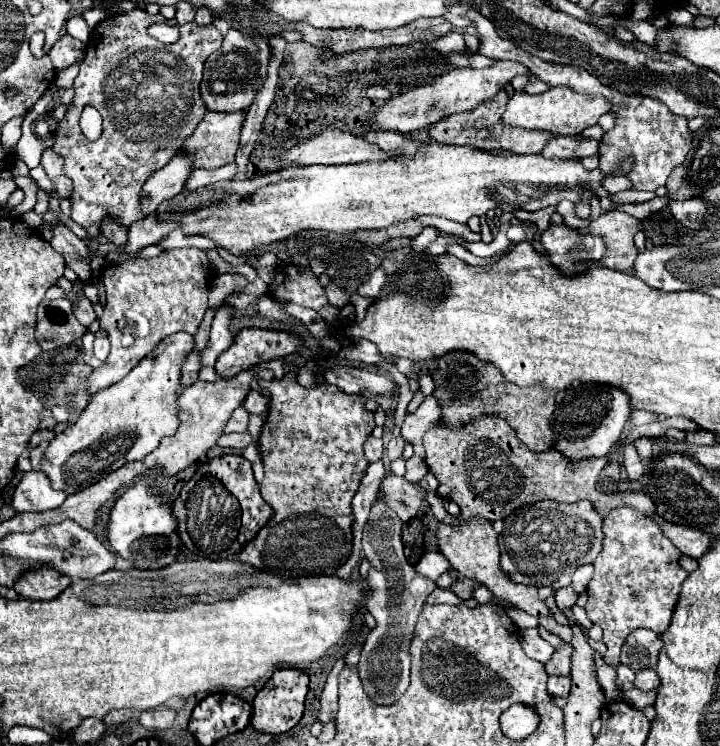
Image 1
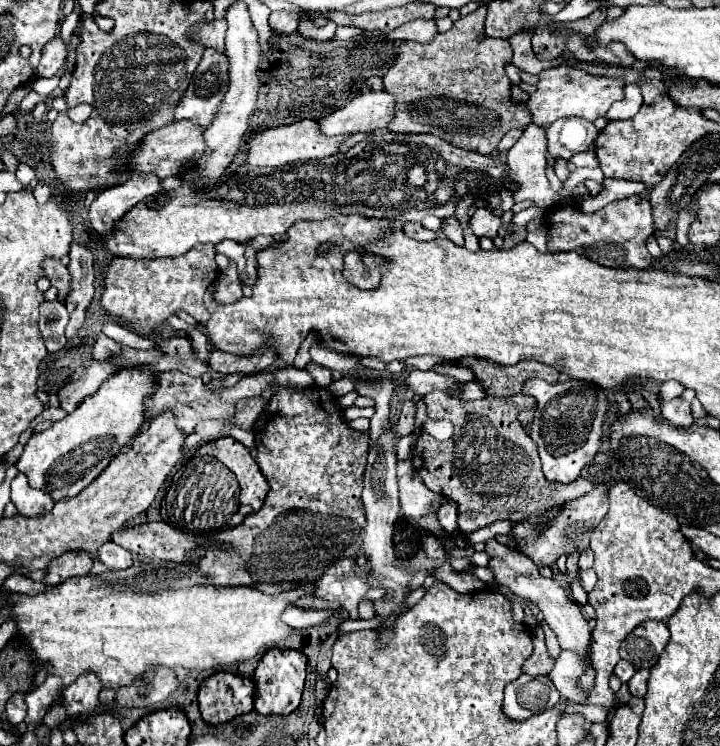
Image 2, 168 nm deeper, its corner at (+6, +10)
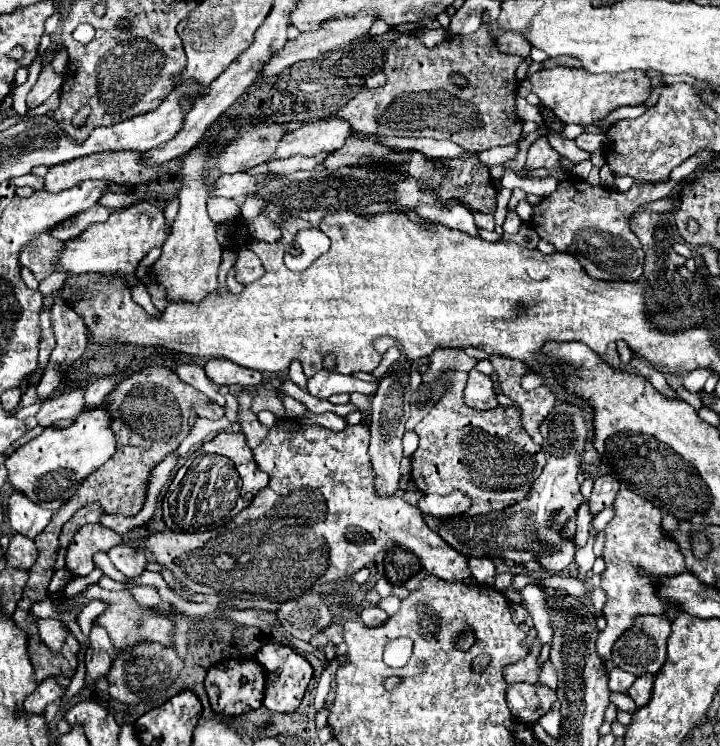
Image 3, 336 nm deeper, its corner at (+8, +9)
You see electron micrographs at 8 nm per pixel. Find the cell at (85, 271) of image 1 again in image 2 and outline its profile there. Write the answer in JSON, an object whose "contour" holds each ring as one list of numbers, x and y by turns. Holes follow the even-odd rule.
{"contour":[[72,242,68,256,70,256,68,270,72,274,72,292,66,298,66,308,70,314,66,336,72,338,76,330,84,324,86,308,94,296,94,254,90,246]]}

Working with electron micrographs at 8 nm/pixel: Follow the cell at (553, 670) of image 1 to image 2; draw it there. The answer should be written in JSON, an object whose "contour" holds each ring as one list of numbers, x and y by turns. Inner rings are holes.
{"contour":[[534,628,532,630,532,642,534,642,534,652,532,656,524,662,522,670,530,676,540,676,540,674,548,674,554,666,554,658,550,656,546,644,544,644,544,632,542,628]]}

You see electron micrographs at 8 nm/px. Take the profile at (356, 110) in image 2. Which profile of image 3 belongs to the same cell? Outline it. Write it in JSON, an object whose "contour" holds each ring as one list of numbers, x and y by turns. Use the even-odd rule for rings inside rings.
{"contour":[[328,119,328,121,312,121,306,123,302,129,284,135,284,139,278,143,274,159,288,159,294,155,312,157,318,153,330,153,340,143,346,141,346,137,352,133,348,123,340,119]]}

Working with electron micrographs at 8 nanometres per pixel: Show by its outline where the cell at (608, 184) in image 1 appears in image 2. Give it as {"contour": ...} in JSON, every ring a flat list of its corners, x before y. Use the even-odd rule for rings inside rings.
{"contour":[[578,152,578,154,574,154,572,162,574,162,576,166,588,166,588,168,598,168,598,160,596,160,596,154,592,154,592,152]]}

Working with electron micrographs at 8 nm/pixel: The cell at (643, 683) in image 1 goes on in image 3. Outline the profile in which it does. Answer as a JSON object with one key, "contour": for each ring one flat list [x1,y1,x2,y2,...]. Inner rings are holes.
{"contour":[[640,675,640,677,632,683,628,695,632,697,632,701,634,701,638,707,644,707,644,705,650,701,650,697,652,697,652,687,654,687,654,675]]}

